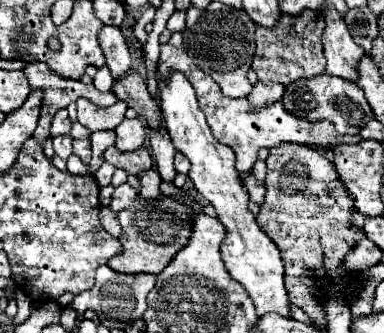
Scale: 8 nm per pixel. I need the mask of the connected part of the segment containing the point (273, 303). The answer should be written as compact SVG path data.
M155 70L155 76L157 76L157 84L159 84L159 94L161 94L163 120L165 120L167 132L173 140L173 146L189 158L189 162L191 162L189 178L191 178L193 186L199 190L199 194L205 196L205 200L209 200L215 206L217 218L221 220L221 224L227 230L227 234L221 242L221 256L223 256L223 262L225 262L229 274L247 290L247 294L251 296L251 300L255 304L257 316L263 316L267 312L277 312L281 316L289 316L289 300L287 300L287 290L283 284L285 268L283 268L281 250L257 226L253 212L247 208L249 192L243 186L239 172L235 168L233 150L213 138L211 128L207 126L207 120L197 106L195 90L183 72L171 70L171 74L167 78L159 78L159 72Z

